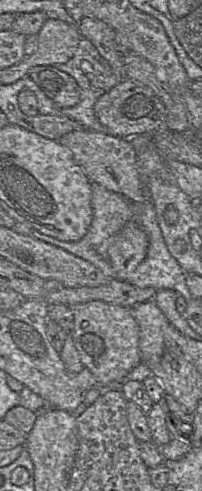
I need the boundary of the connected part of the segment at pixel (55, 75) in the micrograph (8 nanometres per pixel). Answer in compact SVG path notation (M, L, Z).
M42 65L32 68L28 75L56 106L69 108L79 103L81 89L69 74L52 65Z

